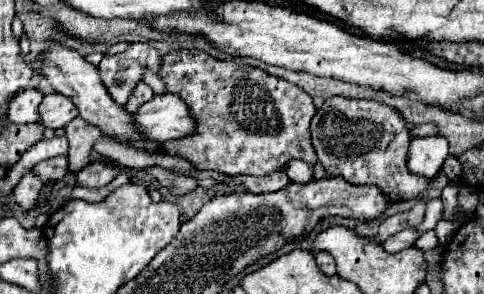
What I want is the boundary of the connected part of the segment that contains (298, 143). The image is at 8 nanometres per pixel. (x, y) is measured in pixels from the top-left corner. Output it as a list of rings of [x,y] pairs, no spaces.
[[[186,49],[162,55],[158,75],[164,81],[166,91],[178,95],[188,105],[190,115],[196,123],[194,133],[164,143],[168,155],[184,157],[196,169],[214,169],[226,175],[266,175],[282,169],[290,159],[302,159],[310,165],[316,163],[316,153],[310,143],[310,119],[314,117],[316,107],[312,103],[312,97],[304,93],[304,89],[288,83],[286,79],[268,75],[262,69],[250,65],[240,67],[234,61],[216,59],[204,51]]]

